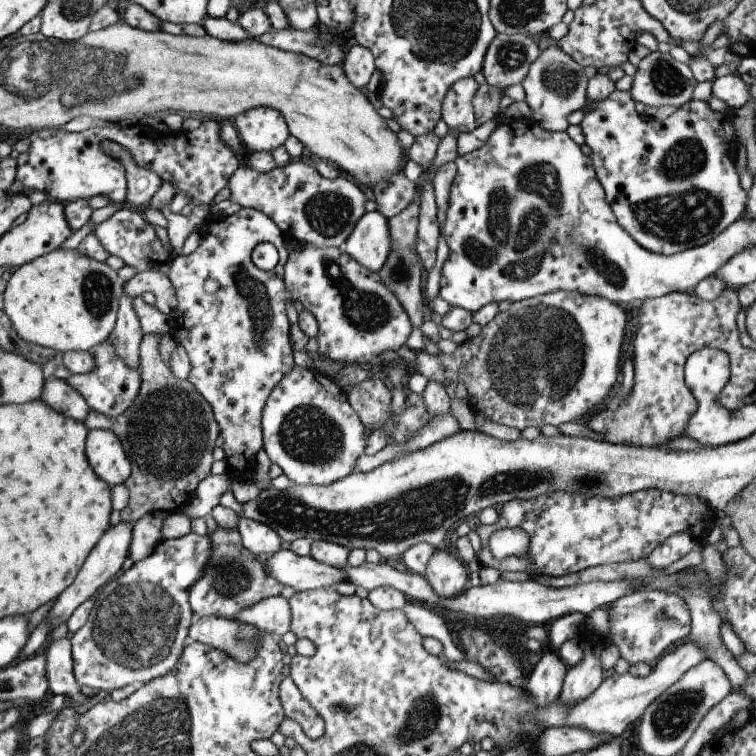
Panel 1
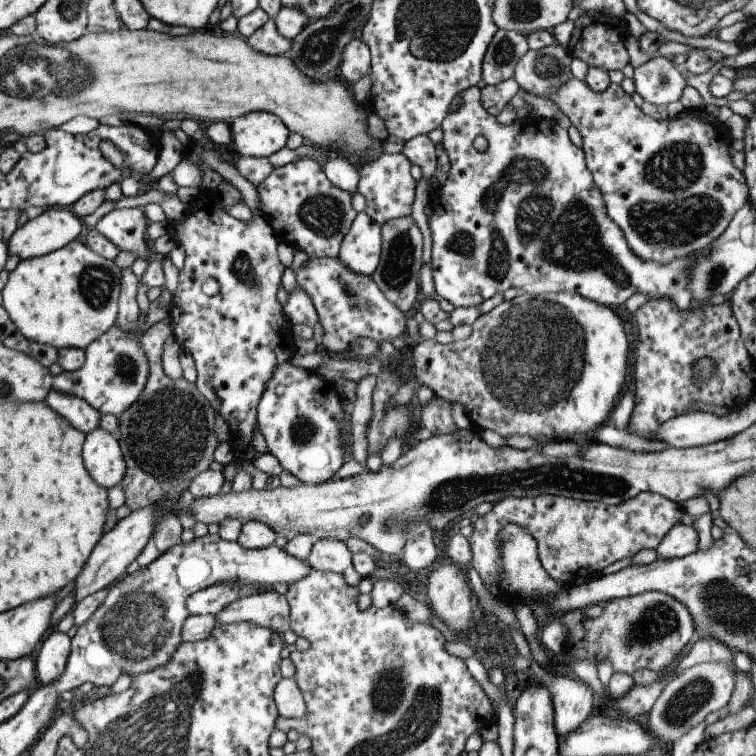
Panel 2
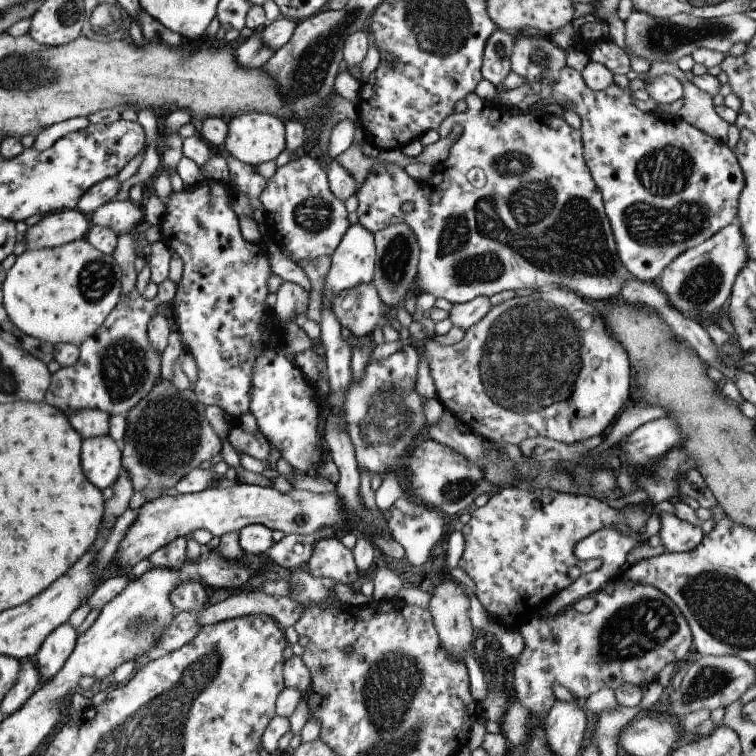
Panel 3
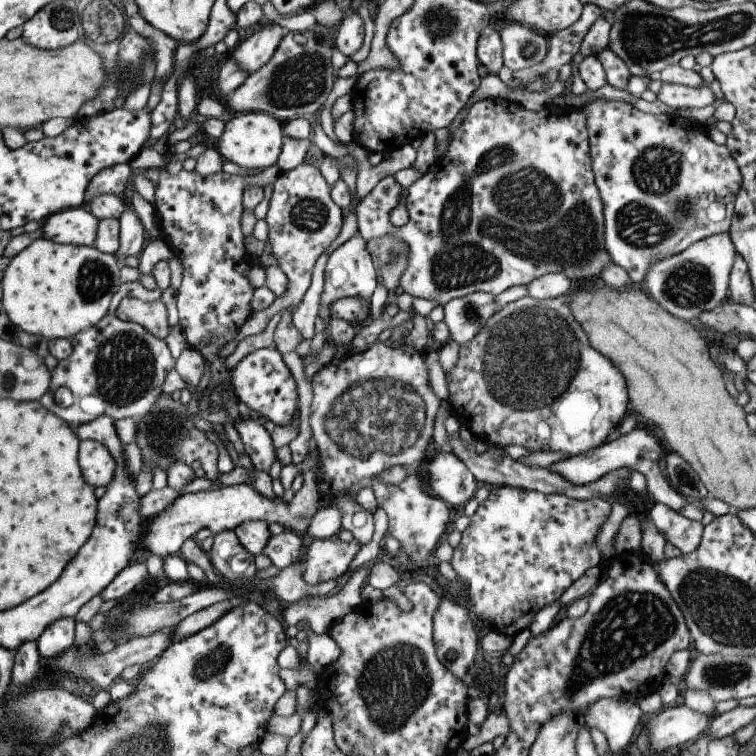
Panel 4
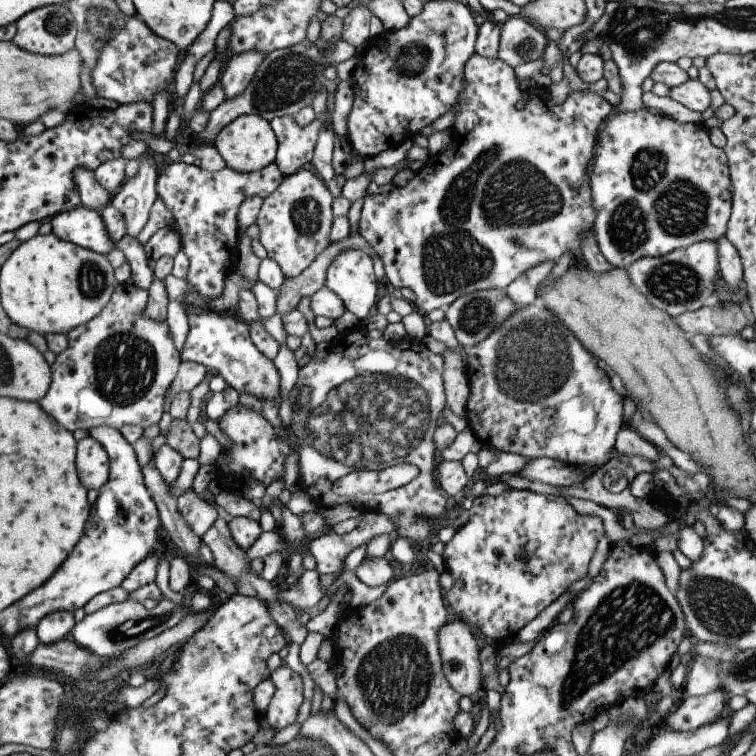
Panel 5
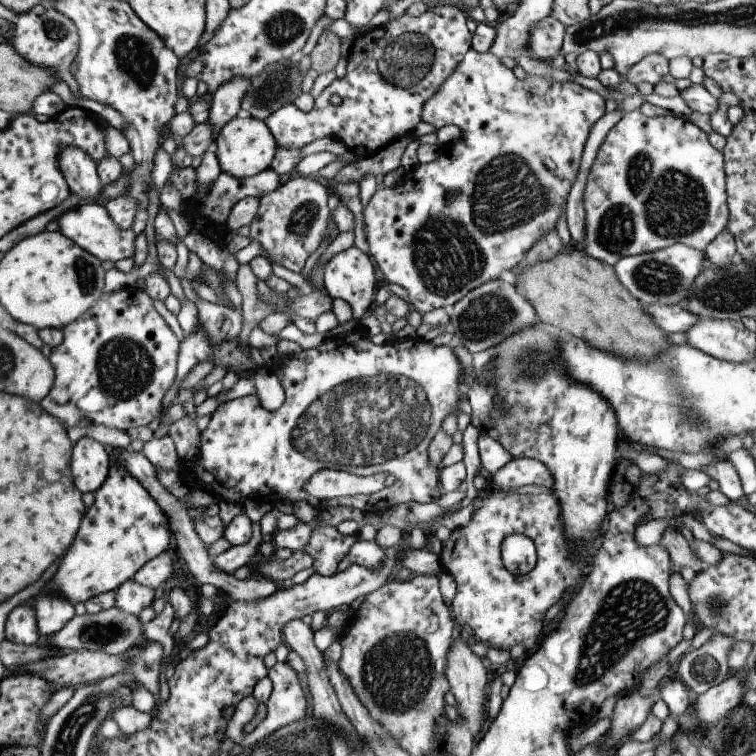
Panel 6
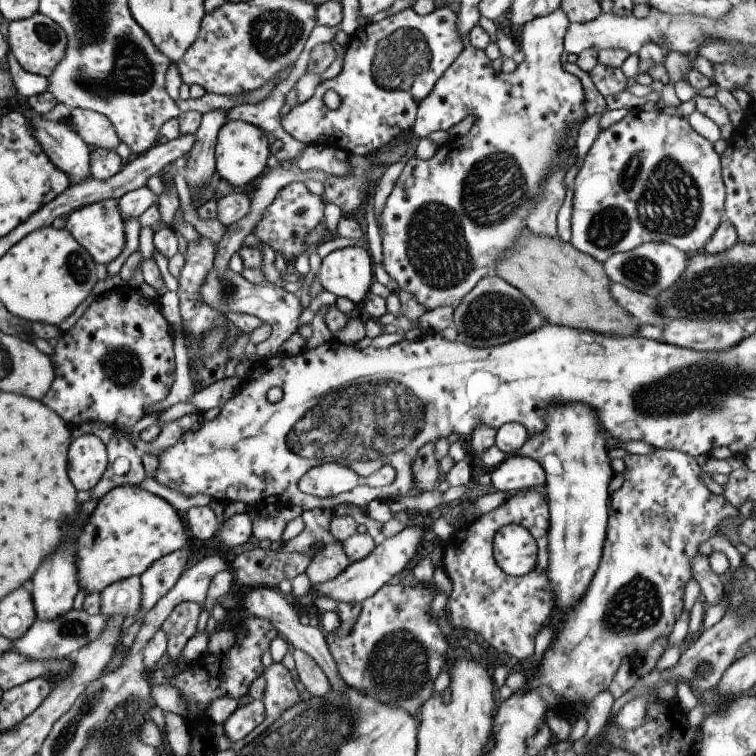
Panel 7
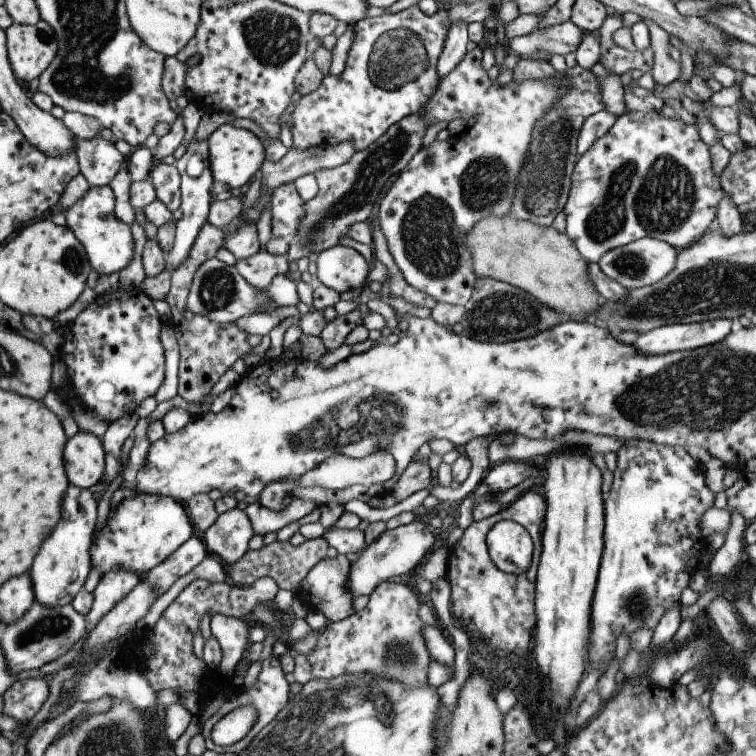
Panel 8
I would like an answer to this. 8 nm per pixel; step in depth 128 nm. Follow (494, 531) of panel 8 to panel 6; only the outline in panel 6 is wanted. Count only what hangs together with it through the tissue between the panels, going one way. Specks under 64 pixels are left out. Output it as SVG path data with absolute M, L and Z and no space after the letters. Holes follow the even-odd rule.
M510 535L502 541L503 565L513 575L527 575L537 563L537 548L526 535Z

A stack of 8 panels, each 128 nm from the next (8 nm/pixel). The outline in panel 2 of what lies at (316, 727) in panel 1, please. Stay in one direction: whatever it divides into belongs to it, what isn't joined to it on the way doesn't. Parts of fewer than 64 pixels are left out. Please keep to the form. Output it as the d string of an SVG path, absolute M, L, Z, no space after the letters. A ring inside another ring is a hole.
M294 677L280 679L275 686L273 697L280 717L299 719L307 712L304 697Z

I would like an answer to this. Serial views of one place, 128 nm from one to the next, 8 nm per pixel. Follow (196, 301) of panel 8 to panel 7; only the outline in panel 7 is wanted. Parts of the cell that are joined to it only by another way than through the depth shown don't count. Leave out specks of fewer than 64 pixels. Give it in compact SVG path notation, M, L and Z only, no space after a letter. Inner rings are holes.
M214 268L211 270L201 286L201 299L222 314L226 311L245 312L260 318L264 325L269 327L269 340L266 344L256 347L254 351L264 359L278 353L280 345L298 330L299 318L303 311L300 296L298 298L295 293L289 293L266 280L257 285L252 284L240 273L235 273L229 268L223 272Z

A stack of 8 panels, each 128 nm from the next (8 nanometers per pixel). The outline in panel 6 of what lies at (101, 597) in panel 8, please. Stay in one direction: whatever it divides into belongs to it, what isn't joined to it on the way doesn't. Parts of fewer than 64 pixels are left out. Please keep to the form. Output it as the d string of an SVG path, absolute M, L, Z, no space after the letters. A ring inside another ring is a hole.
M130 580L121 584L116 590L116 606L125 613L140 615L144 613L147 606L155 600L153 588L139 585L136 581Z

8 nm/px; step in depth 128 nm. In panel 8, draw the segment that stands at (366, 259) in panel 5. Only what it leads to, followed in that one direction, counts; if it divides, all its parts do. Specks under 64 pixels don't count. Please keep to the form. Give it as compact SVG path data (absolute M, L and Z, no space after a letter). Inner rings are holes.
M341 245L330 247L317 255L316 262L315 272L320 282L340 294L351 288L360 288L360 286L364 288L367 284L367 276L370 272L369 263L354 248Z

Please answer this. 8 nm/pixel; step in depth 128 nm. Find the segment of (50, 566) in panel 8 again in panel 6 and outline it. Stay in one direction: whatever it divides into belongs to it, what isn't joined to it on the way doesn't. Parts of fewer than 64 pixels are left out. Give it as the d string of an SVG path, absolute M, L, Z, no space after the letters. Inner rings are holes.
M44 593L36 596L35 617L42 639L61 631L74 618L74 605L61 595Z

